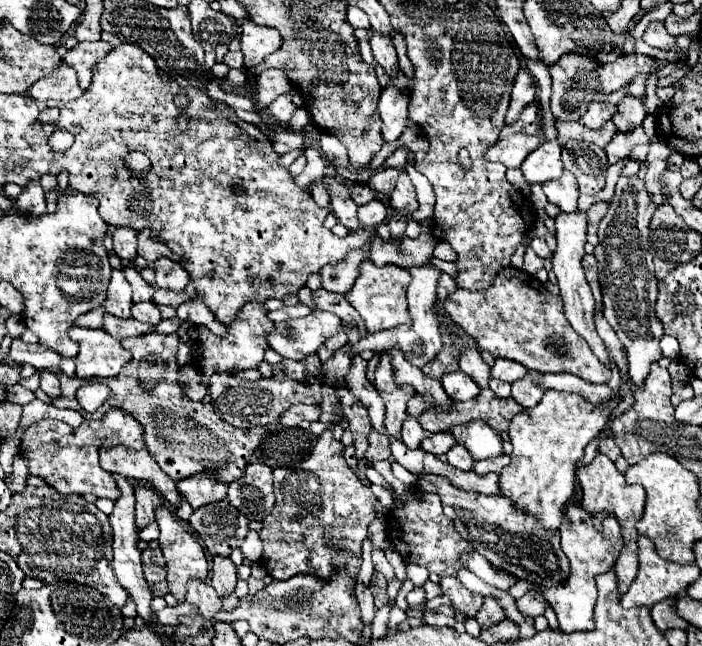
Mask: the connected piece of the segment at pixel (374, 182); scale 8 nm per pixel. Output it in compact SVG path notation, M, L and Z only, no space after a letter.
M388 168L388 170L380 170L380 172L376 172L376 174L368 180L368 184L370 184L376 192L390 196L392 190L394 190L396 178L398 178L398 170L396 170L396 168Z

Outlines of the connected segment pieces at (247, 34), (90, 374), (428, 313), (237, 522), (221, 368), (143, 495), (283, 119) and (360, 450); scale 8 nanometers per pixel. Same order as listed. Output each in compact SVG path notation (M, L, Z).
M244 20L240 40L242 40L242 54L244 54L244 68L246 70L258 66L268 54L276 52L282 44L278 30L268 28L268 26L260 26L252 20Z
M72 326L70 338L80 344L80 352L74 362L76 376L82 380L116 376L120 368L132 358L130 350L122 348L122 344L102 328Z
M414 266L410 270L412 274L412 282L408 286L408 312L412 316L412 326L397 326L396 328L384 330L380 332L380 342L384 346L384 350L388 348L400 348L404 358L416 366L422 368L426 364L430 364L438 352L442 350L442 336L438 330L438 322L434 320L434 312L432 312L432 304L436 300L436 280L440 276L440 270L430 266Z
M224 500L194 510L190 524L212 556L228 556L234 548L240 548L248 534L248 518Z
M246 302L238 310L236 318L226 326L228 328L226 336L216 336L206 326L196 326L198 336L194 340L194 346L198 346L198 350L200 350L200 358L196 360L196 370L198 370L198 376L200 376L202 384L208 384L208 380L214 374L234 376L234 372L258 368L258 364L264 360L264 352L270 348L268 340L266 340L266 334L274 332L274 328L276 328L274 322L266 316L266 312L268 310L264 308L264 304Z
M136 486L136 524L138 524L138 530L154 520L154 510L160 504L164 504L164 498L156 490L146 488L146 486Z
M288 94L278 96L278 98L268 106L268 114L270 114L274 120L278 120L280 124L288 124L290 118L292 118L292 114L294 114L294 110L296 110L296 106L294 106L294 102L292 102L292 96L288 96Z
M338 390L338 396L342 400L342 410L344 416L348 416L350 430L354 434L354 446L356 446L356 458L362 460L366 450L368 450L368 432L372 430L370 420L368 420L368 410L366 406L356 400L356 396L350 390Z

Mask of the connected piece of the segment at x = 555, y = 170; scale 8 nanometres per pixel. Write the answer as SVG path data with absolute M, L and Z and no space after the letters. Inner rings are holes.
M544 140L534 152L530 152L530 156L526 156L526 160L522 162L520 170L524 174L524 178L534 184L534 182L548 182L548 180L556 180L562 176L562 160L560 160L560 144L558 140Z

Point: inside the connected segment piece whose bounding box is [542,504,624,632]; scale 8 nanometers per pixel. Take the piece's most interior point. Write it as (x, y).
(591, 551)

